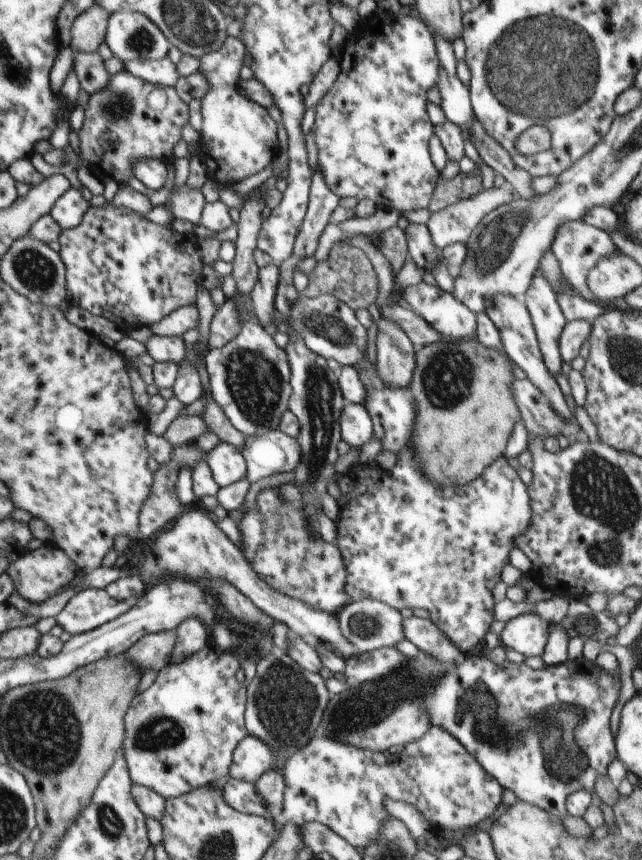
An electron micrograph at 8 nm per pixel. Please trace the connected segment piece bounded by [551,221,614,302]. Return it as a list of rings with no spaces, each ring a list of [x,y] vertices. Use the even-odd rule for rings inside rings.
[[[569,221],[564,224],[557,233],[551,252],[561,267],[563,277],[569,285],[584,299],[596,302],[596,297],[590,294],[587,287],[587,273],[609,252],[614,249],[613,242],[607,232],[597,227],[588,225],[585,221]]]

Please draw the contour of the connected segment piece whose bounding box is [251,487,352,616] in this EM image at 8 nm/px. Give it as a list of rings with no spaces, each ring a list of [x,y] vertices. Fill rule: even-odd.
[[[266,488],[258,494],[257,512],[263,521],[263,543],[256,552],[251,566],[257,576],[266,582],[274,591],[280,592],[289,598],[303,601],[313,610],[320,610],[334,614],[352,602],[345,592],[347,571],[340,550],[333,543],[324,542],[318,535],[313,536],[313,528],[304,509],[299,504],[283,501],[279,488]]]

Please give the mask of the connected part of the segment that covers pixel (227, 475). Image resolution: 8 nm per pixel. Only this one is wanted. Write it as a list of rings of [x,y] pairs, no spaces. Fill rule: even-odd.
[[[221,441],[212,451],[206,452],[204,461],[210,468],[218,487],[228,487],[247,476],[245,459],[240,450]]]

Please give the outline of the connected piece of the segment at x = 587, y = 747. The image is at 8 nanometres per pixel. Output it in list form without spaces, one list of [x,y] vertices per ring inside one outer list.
[[[466,656],[459,664],[456,664],[449,672],[437,682],[423,691],[419,698],[419,706],[425,711],[431,725],[446,730],[448,734],[455,737],[464,749],[484,768],[488,775],[498,780],[503,789],[512,790],[519,801],[523,801],[543,810],[556,817],[567,815],[566,802],[568,796],[574,792],[584,790],[588,793],[595,788],[596,780],[603,775],[607,775],[608,766],[617,758],[614,734],[611,732],[610,719],[612,711],[619,702],[621,692],[621,679],[619,675],[613,675],[597,666],[592,666],[590,662],[583,659],[569,660],[564,664],[555,666],[545,666],[542,669],[529,668],[525,663],[515,664],[507,659],[500,666],[494,664],[492,660],[484,656]]]

